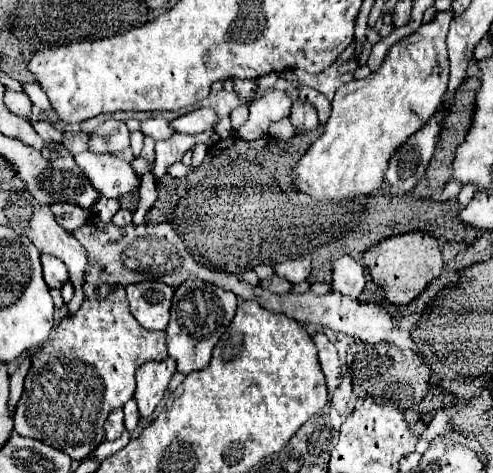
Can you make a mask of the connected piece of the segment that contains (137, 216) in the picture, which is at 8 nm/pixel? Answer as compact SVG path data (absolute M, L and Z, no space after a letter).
M145 174L143 176L143 182L141 182L141 188L139 188L139 206L133 214L133 224L139 226L145 222L145 214L151 210L151 206L155 204L157 200L157 184L155 184L155 178L153 174Z

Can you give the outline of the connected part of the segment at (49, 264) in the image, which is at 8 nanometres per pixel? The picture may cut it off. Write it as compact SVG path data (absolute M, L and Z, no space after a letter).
M43 254L41 256L41 264L43 264L43 274L45 274L45 282L49 284L49 288L61 288L69 276L67 276L67 266L51 256L51 254Z

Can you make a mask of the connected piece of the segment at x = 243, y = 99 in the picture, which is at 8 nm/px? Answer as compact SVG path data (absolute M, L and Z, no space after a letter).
M233 80L233 92L241 104L251 104L257 98L257 80Z

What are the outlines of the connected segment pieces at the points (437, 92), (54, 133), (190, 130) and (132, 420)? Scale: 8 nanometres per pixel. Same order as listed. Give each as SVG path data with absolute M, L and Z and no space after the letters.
M437 12L435 18L427 24L421 24L413 36L393 44L387 50L387 56L377 72L373 72L363 80L353 80L349 84L343 84L335 92L333 112L325 124L323 136L307 150L307 154L293 168L295 186L299 188L299 192L305 192L317 200L323 200L325 196L329 200L333 198L343 200L349 198L351 194L375 194L379 190L391 154L413 132L417 132L425 122L429 122L431 116L441 106L449 82L449 60L447 60L445 38L451 20L453 20L453 12Z
M31 122L33 124L33 128L35 128L35 132L45 140L45 142L61 142L63 140L63 134L59 132L59 130L55 130L53 128L53 124L51 122Z
M197 108L189 114L183 114L179 116L177 120L173 120L173 128L181 134L199 134L203 130L207 130L209 126L213 126L213 122L217 120L217 112L213 108Z
M133 398L123 406L123 412L125 412L125 428L129 432L133 432L135 426L137 426L137 422L139 422L139 418L141 418L139 416L139 410L137 410L137 404L135 404Z

